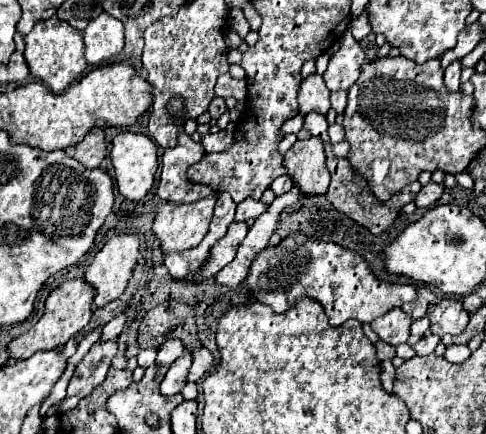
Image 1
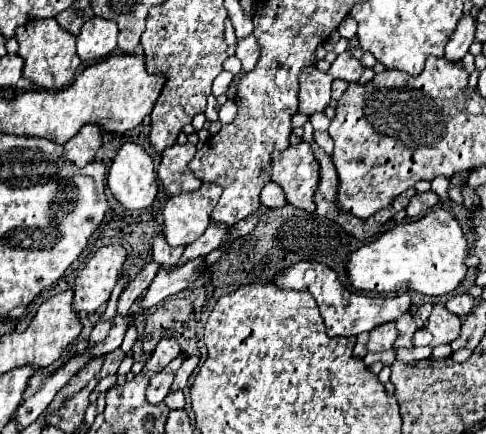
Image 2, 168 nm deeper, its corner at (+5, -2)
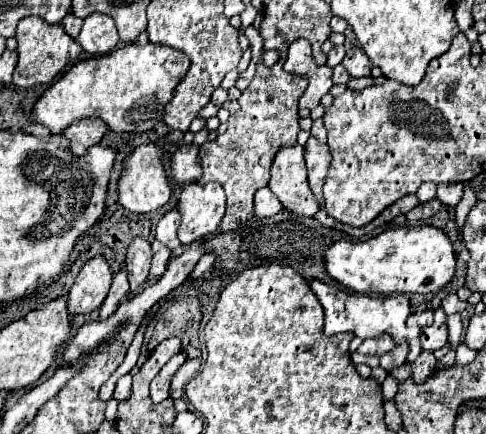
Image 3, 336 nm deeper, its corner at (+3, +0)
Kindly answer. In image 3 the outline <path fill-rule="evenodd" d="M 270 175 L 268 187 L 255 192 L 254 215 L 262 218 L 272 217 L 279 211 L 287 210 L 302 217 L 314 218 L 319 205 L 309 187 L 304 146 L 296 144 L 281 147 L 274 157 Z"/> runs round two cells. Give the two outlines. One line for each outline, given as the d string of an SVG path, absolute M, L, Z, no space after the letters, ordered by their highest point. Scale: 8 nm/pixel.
M304 146L281 147L274 157L270 175L268 187L284 210L314 218L319 205L309 187Z
M269 187L259 189L254 196L254 215L257 217L272 217L284 210L281 201L278 201Z

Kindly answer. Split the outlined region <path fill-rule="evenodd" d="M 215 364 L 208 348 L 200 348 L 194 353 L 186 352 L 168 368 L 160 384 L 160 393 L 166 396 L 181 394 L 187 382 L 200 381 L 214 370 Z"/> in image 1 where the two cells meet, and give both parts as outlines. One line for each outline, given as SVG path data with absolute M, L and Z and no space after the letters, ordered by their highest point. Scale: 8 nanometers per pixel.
M200 348L193 353L193 363L187 375L187 382L200 381L215 367L215 359L208 348Z
M186 352L181 357L178 357L171 367L168 368L168 372L162 384L160 384L160 393L162 395L176 395L181 394L183 388L187 383L187 375L190 372L190 366L193 363L193 353Z

